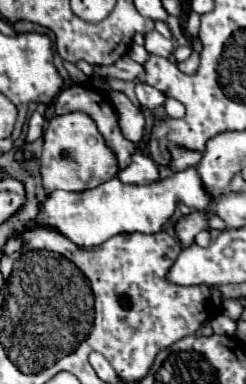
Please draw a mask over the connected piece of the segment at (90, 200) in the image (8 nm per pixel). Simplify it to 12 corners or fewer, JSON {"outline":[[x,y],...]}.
{"outline":[[197,167],[149,185],[117,177],[53,191],[27,223],[79,247],[157,233],[177,203],[213,205]]}

